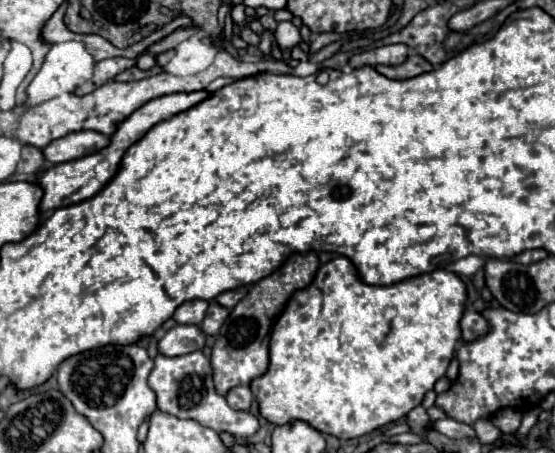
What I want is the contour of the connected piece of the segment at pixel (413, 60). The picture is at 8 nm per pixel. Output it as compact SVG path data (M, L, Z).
M412 54L408 56L408 60L400 66L376 66L376 70L380 74L384 74L386 78L394 78L394 80L408 80L414 76L420 76L424 72L432 70L432 64L428 60L424 60L420 54Z

